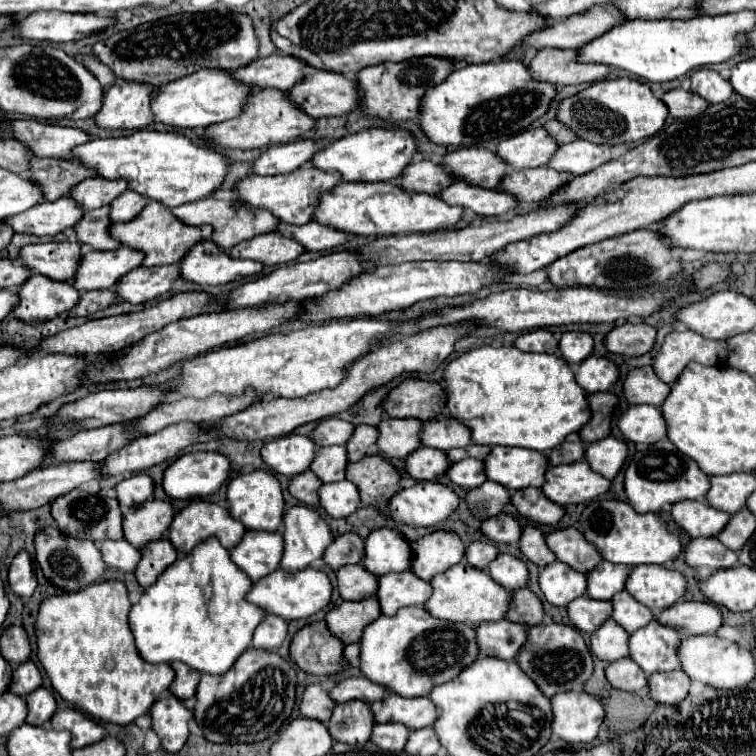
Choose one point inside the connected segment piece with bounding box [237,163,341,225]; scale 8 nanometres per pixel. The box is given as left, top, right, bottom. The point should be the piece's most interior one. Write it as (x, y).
(293, 196)

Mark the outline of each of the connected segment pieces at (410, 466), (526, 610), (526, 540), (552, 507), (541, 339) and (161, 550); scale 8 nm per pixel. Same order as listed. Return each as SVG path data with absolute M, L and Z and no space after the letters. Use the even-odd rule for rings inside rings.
M419 447L411 455L405 457L405 471L415 479L415 481L437 481L449 467L449 459L443 451L433 451L431 447Z
M527 587L513 591L505 619L513 621L513 623L539 625L543 621L543 607L541 607L539 597L533 591L529 591Z
M525 525L523 527L521 539L519 539L519 549L529 561L533 561L541 569L555 561L555 555L545 545L543 533L535 525Z
M521 489L511 493L511 503L515 505L517 513L533 523L541 525L557 525L563 517L565 509L557 507L557 503L549 503L541 489Z
M535 329L519 335L515 347L531 353L557 353L557 343L559 341L547 329Z
M167 537L147 543L141 549L141 561L139 561L137 569L135 569L137 583L141 587L153 585L155 579L161 575L161 571L165 571L165 567L169 567L175 559L177 559L177 551L169 543Z

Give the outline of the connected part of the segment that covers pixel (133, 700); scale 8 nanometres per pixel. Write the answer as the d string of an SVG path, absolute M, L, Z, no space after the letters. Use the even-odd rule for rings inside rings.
M103 581L89 585L81 591L75 593L63 593L63 595L53 595L47 597L39 605L37 621L35 621L35 637L37 637L37 657L51 679L53 689L71 703L73 707L81 709L83 713L91 715L93 719L101 719L107 723L117 723L117 725L127 725L135 717L145 715L149 707L153 705L155 697L169 689L173 681L173 669L165 663L151 665L145 663L135 647L133 633L127 623L127 613L129 613L129 597L127 589L121 581Z

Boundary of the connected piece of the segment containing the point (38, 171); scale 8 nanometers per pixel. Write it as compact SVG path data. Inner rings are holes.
M33 157L33 171L31 179L43 187L47 201L57 201L61 197L69 197L71 189L81 183L83 179L93 177L93 169L65 161L65 159L37 159Z

